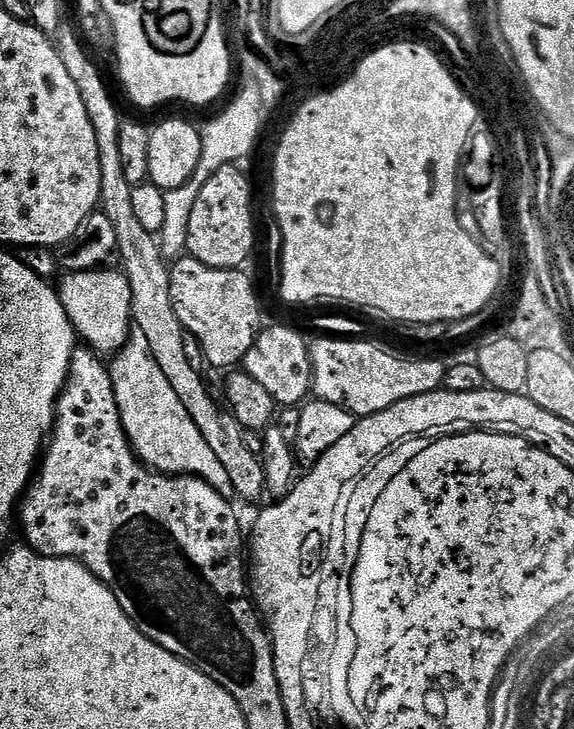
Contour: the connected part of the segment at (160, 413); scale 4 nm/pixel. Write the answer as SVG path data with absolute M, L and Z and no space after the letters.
M133 331L127 342L115 353L112 374L112 389L124 432L132 444L132 451L147 467L169 476L197 476L206 481L218 494L231 497L234 485L222 463L219 462L202 431L195 425L191 415L182 404L161 366L151 353L146 334Z

